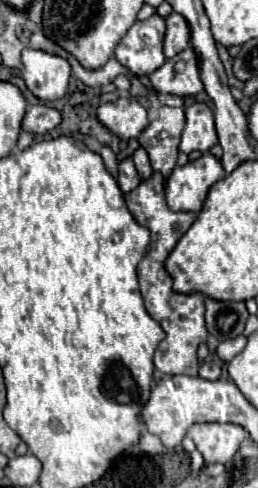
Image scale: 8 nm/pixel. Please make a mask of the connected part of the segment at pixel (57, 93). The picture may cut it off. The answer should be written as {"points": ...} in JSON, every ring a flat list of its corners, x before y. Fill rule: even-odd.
{"points":[[24,50,22,52,24,72,22,78,28,90,38,100,60,100,68,92,70,64,60,56,46,54,42,50]]}

